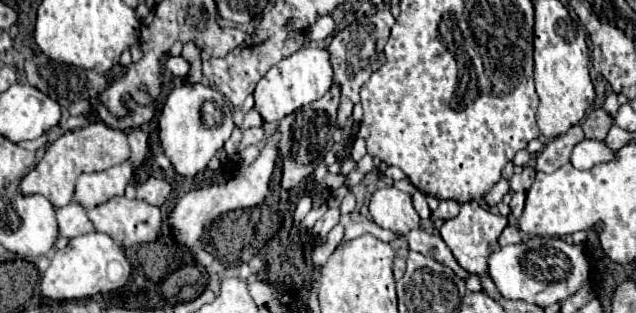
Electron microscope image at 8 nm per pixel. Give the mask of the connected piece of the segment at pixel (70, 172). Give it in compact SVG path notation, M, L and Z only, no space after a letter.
M93 122L83 128L71 130L63 134L59 140L55 140L41 162L21 180L21 192L23 194L43 194L55 208L67 206L73 200L75 192L75 180L81 172L101 172L109 166L121 164L129 158L129 142L127 134L123 130L109 128L107 124Z

